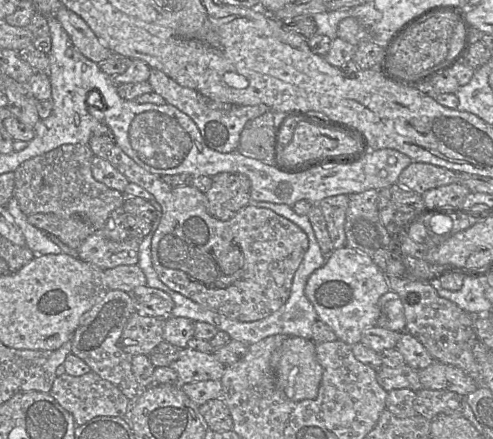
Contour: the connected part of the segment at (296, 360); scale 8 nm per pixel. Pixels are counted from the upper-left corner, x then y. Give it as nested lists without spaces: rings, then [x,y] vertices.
[[[287,337],[279,348],[277,376],[287,399],[294,402],[315,399],[323,376],[323,368],[316,359],[315,342]]]

